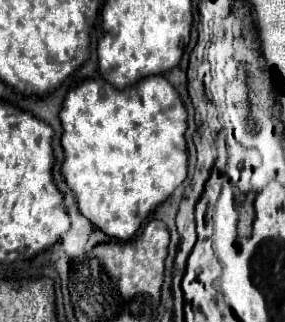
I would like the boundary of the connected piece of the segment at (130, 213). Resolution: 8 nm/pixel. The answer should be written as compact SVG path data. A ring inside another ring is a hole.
M150 76L148 80L136 84L136 88L126 88L124 92L112 88L104 78L84 80L78 88L68 92L60 110L60 120L64 130L62 148L66 158L62 174L66 184L76 196L80 214L110 238L132 238L144 218L158 204L168 200L188 176L188 152L184 138L188 114L178 92L164 76Z

